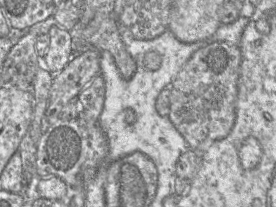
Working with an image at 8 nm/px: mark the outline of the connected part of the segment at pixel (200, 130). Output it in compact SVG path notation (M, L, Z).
M213 42L195 51L171 82L168 117L191 149L202 153L230 133L236 118L240 66L239 45Z

